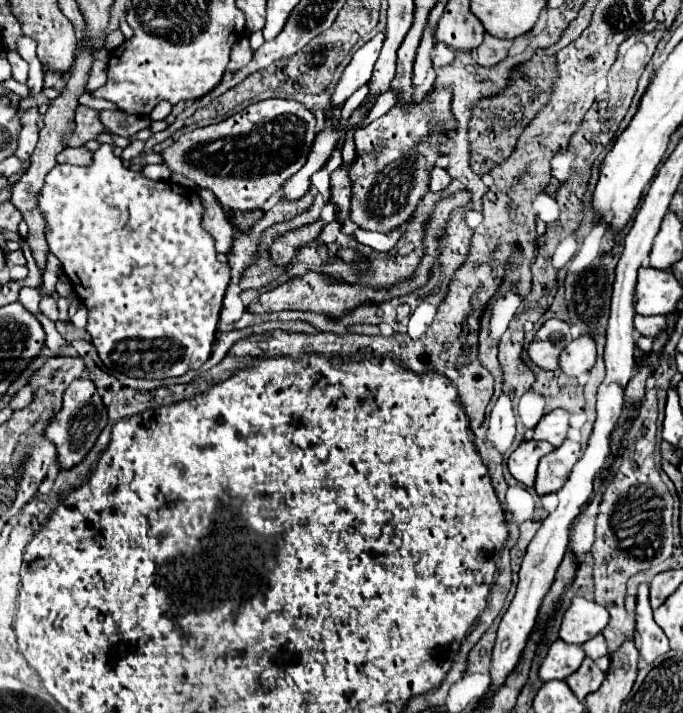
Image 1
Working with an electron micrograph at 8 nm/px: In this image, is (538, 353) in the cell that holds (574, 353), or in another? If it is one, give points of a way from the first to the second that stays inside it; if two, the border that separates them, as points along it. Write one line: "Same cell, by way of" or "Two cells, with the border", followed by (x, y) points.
Two cells, with the border (559, 368), (559, 358), (561, 357), (562, 351), (573, 341), (573, 338), (575, 336)

